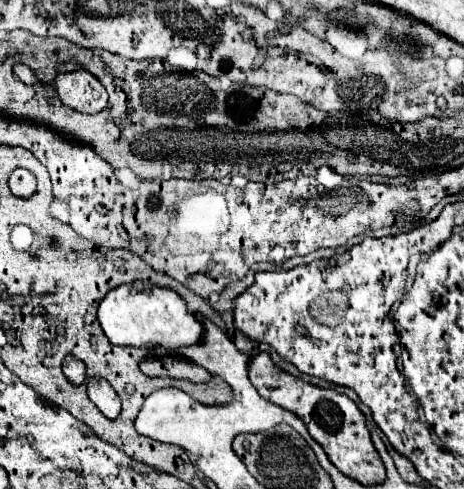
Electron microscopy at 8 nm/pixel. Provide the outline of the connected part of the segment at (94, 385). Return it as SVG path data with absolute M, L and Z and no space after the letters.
M91 378L87 382L87 394L95 402L95 406L107 416L117 418L121 412L121 400L117 392L111 388L111 384L103 378Z

